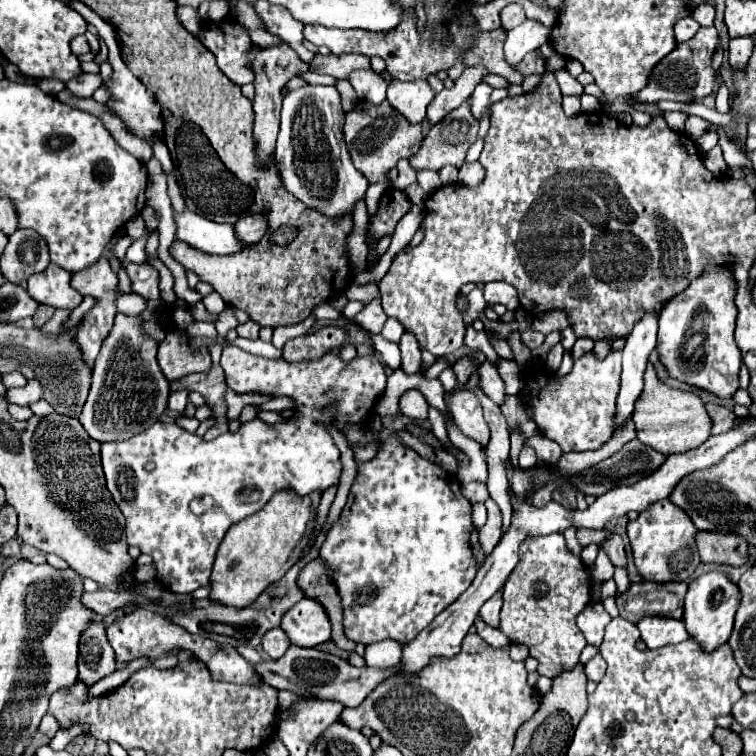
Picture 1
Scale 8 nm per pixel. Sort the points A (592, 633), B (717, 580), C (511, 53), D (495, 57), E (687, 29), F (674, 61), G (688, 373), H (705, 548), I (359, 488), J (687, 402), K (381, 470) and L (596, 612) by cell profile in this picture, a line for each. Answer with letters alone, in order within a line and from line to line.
A L
B
C
D
E
F
G
H
I K
J

